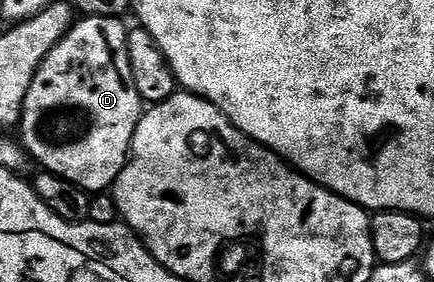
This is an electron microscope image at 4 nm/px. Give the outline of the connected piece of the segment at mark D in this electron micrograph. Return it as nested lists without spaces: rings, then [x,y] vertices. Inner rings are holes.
[[[83,16],[78,22],[71,25],[70,30],[63,35],[61,40],[57,42],[55,46],[53,46],[51,53],[48,54],[47,57],[41,62],[41,66],[37,70],[37,74],[33,78],[33,84],[29,86],[29,94],[25,94],[25,102],[23,103],[23,116],[19,119],[19,123],[17,125],[18,135],[21,137],[21,143],[30,159],[32,161],[35,160],[39,163],[38,167],[45,172],[52,172],[53,174],[57,174],[61,178],[65,178],[69,182],[73,182],[79,188],[85,189],[88,194],[103,194],[108,191],[114,185],[115,179],[121,174],[121,170],[127,165],[127,158],[131,155],[131,143],[133,142],[133,134],[137,130],[137,126],[139,125],[139,119],[143,117],[143,113],[145,111],[145,105],[143,99],[141,98],[141,94],[137,94],[137,86],[133,82],[133,70],[129,70],[129,46],[127,45],[127,33],[129,31],[128,25],[123,25],[124,21],[117,16]]]

